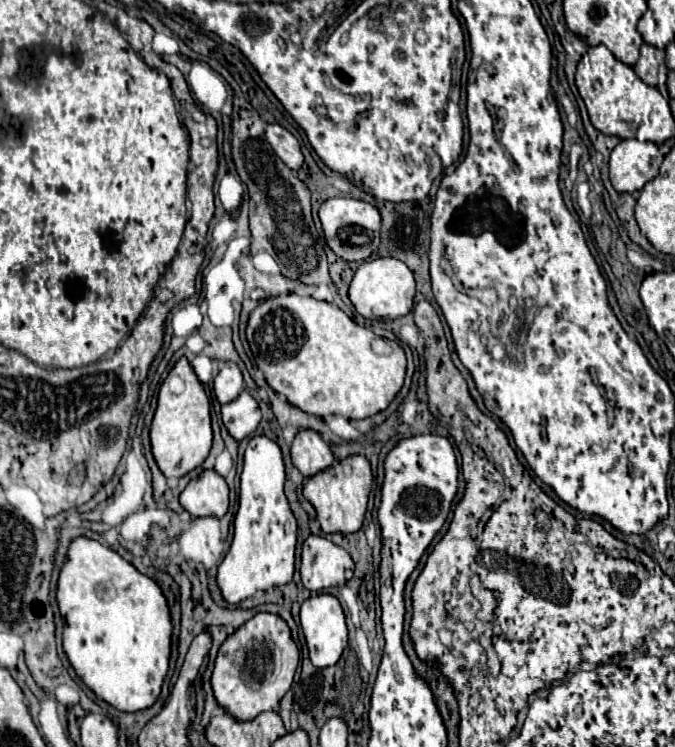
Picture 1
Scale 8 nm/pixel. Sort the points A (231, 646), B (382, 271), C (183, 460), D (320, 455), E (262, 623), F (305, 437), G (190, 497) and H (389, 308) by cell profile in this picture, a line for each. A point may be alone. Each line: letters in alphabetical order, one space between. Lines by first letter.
A E
B H
C
D F
G

